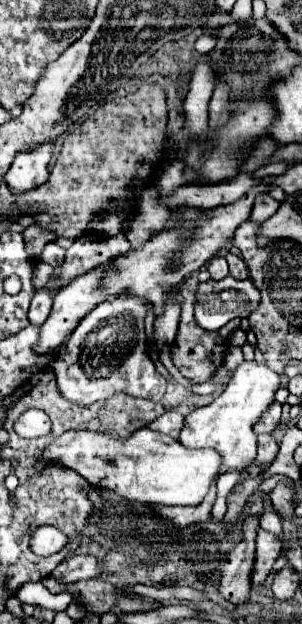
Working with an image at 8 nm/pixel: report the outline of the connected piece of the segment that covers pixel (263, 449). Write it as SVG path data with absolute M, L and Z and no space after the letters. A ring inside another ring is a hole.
M260 434L258 436L258 456L252 464L248 464L248 468L252 466L264 466L264 464L270 464L278 454L278 444L274 440L272 434Z

